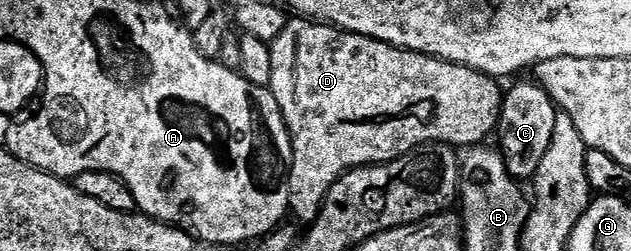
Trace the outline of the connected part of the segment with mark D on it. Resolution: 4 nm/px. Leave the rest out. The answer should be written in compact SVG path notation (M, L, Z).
M307 17L289 18L270 46L270 90L280 102L280 112L292 142L292 165L286 180L288 209L304 225L310 225L320 216L320 206L329 189L355 168L388 163L409 155L425 143L448 143L457 149L468 149L481 144L491 131L493 134L497 130L504 91L493 76L483 75L466 65L392 47Z

